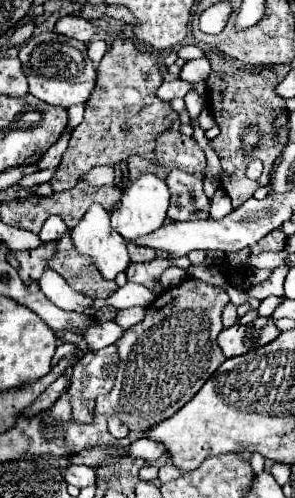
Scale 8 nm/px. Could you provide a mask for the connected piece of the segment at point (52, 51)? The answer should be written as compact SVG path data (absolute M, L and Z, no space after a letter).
M45 31L37 37L31 37L19 49L19 59L29 79L29 93L49 105L69 109L71 105L85 103L95 87L95 67L87 57L87 45L71 37L63 37L55 31Z

